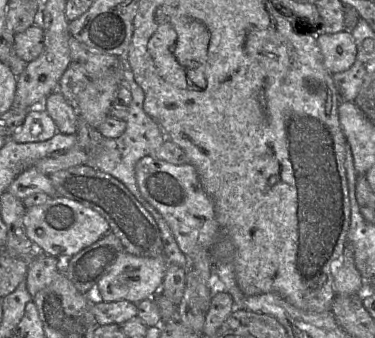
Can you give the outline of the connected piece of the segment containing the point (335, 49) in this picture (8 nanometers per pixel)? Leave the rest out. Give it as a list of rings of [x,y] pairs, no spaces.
[[[351,31],[334,34],[317,32],[316,39],[323,57],[323,63],[331,74],[348,70],[355,62],[357,46]]]

